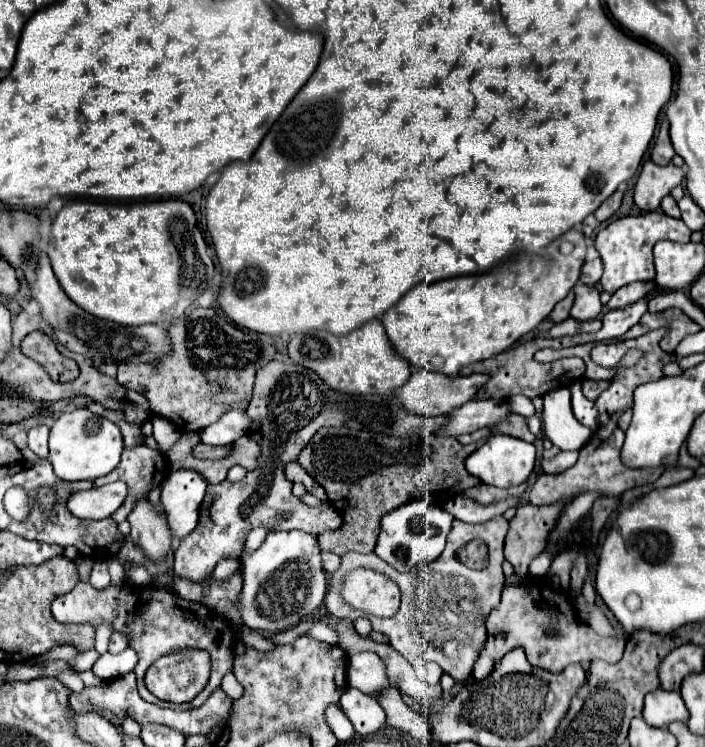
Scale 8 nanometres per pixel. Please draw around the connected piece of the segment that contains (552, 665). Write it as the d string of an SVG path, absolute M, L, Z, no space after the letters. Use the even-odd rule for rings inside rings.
M522 584L504 586L502 602L488 616L486 628L488 628L488 642L480 652L480 658L472 674L476 680L484 680L494 670L494 666L514 648L524 648L526 658L534 668L542 668L548 672L562 672L570 664L588 666L596 658L606 662L618 662L624 654L626 640L628 640L628 636L624 636L624 640L602 638L590 626L582 626L576 618L570 600L564 594L556 592L556 604L550 606L550 604L536 602L532 590ZM548 630L554 630L556 634L550 636Z

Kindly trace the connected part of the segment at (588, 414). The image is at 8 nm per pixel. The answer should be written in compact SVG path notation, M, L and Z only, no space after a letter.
M580 382L570 386L572 390L572 408L574 408L574 416L578 418L580 424L589 427L593 432L599 426L598 410L594 402L588 400L582 392L580 392Z

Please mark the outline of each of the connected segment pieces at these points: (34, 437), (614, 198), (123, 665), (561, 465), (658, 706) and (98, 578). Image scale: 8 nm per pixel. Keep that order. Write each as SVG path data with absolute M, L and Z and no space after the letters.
M40 424L28 432L28 448L40 458L48 456L48 430L48 426Z
M614 192L610 198L606 198L604 202L602 202L602 206L594 212L594 216L596 216L596 220L600 220L600 222L604 222L604 220L608 220L618 208L620 208L620 200L622 200L622 192Z
M126 648L122 654L116 654L116 656L106 652L96 660L96 664L92 666L92 672L94 672L94 676L98 676L102 680L112 680L114 676L132 672L136 666L136 660L138 660L136 652L130 648Z
M572 450L572 452L560 452L552 460L542 460L542 468L544 468L546 474L560 474L566 468L574 466L576 464L576 458L578 458L578 452L576 450Z
M662 688L650 692L644 704L644 720L654 728L666 728L670 722L688 720L688 710L680 692L666 692Z
M96 562L90 574L90 584L98 590L104 590L110 586L110 574L108 574L108 564L106 562Z

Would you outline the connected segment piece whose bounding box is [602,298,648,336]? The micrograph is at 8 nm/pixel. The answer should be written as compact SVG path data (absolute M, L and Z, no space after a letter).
M646 298L638 300L636 304L630 304L626 306L624 310L614 310L614 312L608 312L604 318L602 318L602 324L606 326L606 334L618 334L622 336L628 328L632 328L634 324L638 324L638 320L642 318L642 314L646 312Z

